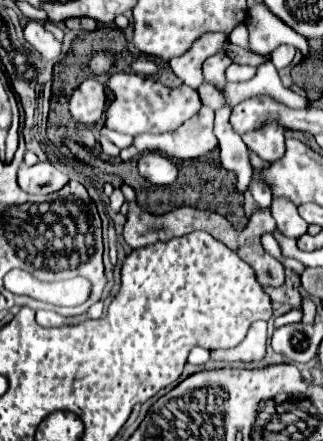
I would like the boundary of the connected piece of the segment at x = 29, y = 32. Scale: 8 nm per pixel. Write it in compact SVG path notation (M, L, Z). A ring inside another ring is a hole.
M29 20L27 28L25 28L25 40L47 60L53 60L61 54L61 44L53 38L51 32L47 32L43 28L41 22Z

